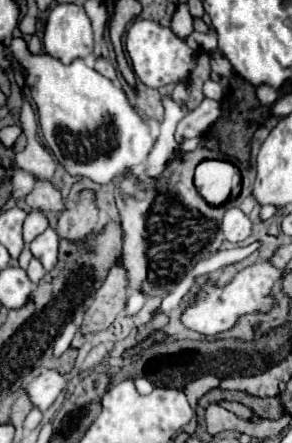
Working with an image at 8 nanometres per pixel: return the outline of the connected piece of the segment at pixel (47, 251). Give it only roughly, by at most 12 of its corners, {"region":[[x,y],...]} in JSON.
{"region":[[47,227],[33,243],[31,253],[47,271],[57,265],[59,235]]}

